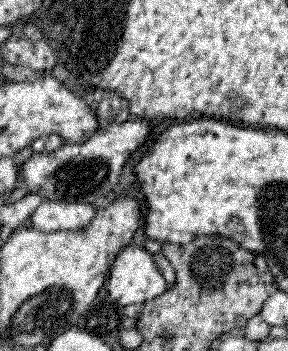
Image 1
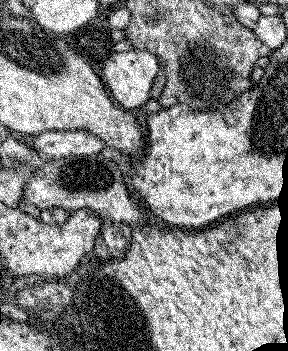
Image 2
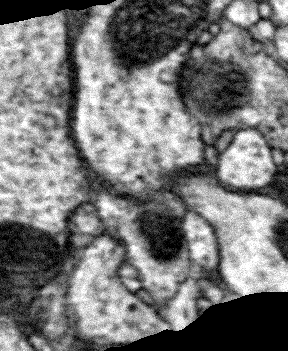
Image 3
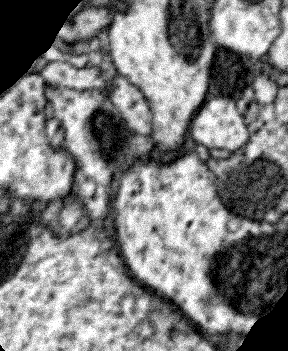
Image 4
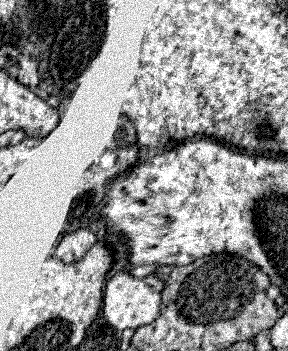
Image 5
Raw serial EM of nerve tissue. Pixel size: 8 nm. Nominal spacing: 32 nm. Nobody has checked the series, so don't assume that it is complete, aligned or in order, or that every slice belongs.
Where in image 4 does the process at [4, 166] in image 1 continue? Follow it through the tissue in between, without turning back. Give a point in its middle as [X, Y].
[56, 73]

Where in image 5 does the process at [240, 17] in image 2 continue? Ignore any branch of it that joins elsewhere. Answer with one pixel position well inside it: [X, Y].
[262, 346]

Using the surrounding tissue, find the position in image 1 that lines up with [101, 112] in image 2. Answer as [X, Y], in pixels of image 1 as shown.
[96, 249]

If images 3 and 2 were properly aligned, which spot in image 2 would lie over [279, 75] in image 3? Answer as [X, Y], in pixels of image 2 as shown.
[195, 7]

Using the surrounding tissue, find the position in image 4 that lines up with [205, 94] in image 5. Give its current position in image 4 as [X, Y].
[95, 306]

